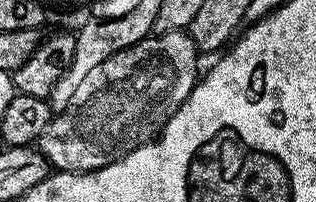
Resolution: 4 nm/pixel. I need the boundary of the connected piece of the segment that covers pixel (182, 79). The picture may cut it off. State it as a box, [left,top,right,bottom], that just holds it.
[36,29,200,173]

